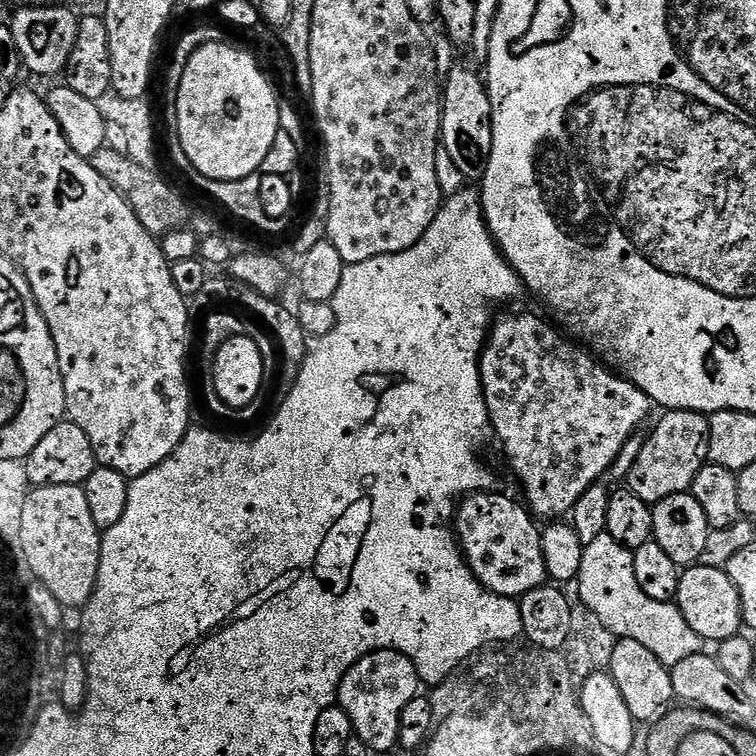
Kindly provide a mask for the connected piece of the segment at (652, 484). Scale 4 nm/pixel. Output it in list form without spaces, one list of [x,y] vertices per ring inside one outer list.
[[[668,410],[663,413],[660,425],[652,432],[652,437],[640,445],[634,466],[626,477],[627,491],[638,494],[642,502],[654,505],[670,494],[682,494],[691,489],[694,474],[709,463],[708,446],[712,442],[712,431],[708,416],[702,412],[681,412]]]

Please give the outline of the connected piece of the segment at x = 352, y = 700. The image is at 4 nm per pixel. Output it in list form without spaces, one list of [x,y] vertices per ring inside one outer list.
[[[403,651],[367,652],[351,670],[344,675],[338,693],[338,706],[350,718],[355,739],[361,740],[376,752],[388,752],[397,747],[400,738],[402,710],[421,691],[422,681],[412,665],[412,659]]]

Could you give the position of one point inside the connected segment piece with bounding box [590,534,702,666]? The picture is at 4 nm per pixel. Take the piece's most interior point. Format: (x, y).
(617, 600)

